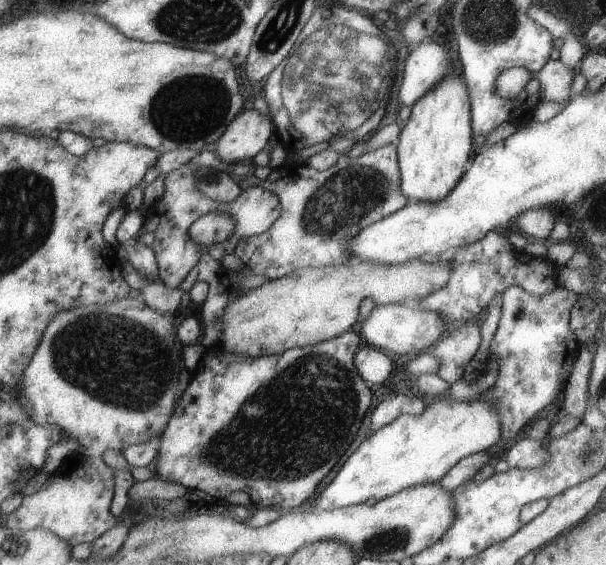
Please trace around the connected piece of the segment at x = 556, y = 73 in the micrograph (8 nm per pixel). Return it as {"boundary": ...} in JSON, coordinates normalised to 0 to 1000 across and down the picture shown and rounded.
{"boundary":[[[904,104],[898,117],[883,127],[883,140],[891,147],[893,177],[914,184],[934,177],[950,127],[942,126],[924,104]]]}

